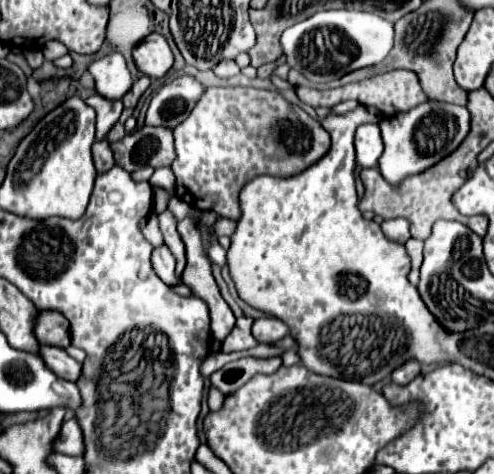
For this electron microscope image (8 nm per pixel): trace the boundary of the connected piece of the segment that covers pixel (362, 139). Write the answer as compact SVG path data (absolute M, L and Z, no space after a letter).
M376 123L360 125L356 129L354 147L356 147L356 161L362 167L376 167L378 159L382 157L382 151L384 151L378 125Z

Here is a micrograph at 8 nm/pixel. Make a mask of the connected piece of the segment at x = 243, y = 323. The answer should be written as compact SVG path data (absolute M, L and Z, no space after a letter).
M250 317L236 319L236 327L222 343L222 351L232 353L232 351L246 351L246 349L256 347L258 341L252 335L252 323L254 323L254 319L250 319Z

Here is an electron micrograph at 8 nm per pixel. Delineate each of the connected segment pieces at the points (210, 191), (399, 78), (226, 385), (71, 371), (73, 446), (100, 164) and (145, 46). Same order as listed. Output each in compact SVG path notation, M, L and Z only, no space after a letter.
M206 87L204 93L202 93L202 99L196 103L196 107L192 109L190 117L174 129L174 145L176 145L176 159L174 163L170 165L174 175L176 175L176 195L180 199L184 199L186 203L190 203L192 207L200 209L200 211L214 211L218 215L224 215L224 217L230 217L230 219L238 219L240 217L240 209L238 209L238 191L248 183L252 181L254 177L258 175L274 175L274 177L290 177L290 175L296 175L304 169L308 169L312 163L316 163L322 155L326 155L326 151L330 149L330 135L328 131L316 121L312 119L308 113L304 113L298 105L292 105L288 103L278 91L268 91L268 89L256 89L256 87Z
M390 71L360 83L350 83L342 87L342 93L354 93L360 105L376 107L386 117L410 111L428 99L416 75L410 71Z
M242 357L238 361L232 361L224 365L220 371L210 375L210 381L216 389L220 389L224 395L230 395L238 391L242 385L246 385L254 375L264 373L270 375L278 371L282 365L280 357L270 357L270 359L256 359L256 357Z
M42 345L40 347L40 357L42 361L62 379L66 381L78 381L82 375L82 363L78 363L76 359L72 359L64 349L60 347L48 347Z
M72 417L70 421L66 421L62 425L62 431L60 431L60 437L54 443L54 449L58 453L72 455L72 457L82 457L86 453L86 445L84 445L84 439L82 439L82 427L80 427L76 417Z
M106 139L94 143L92 155L94 155L94 165L96 165L98 173L108 171L110 167L114 167L114 155L112 155L112 149L110 149L110 145L108 145Z
M150 33L138 47L134 47L134 61L144 75L164 77L174 65L174 55L160 33Z

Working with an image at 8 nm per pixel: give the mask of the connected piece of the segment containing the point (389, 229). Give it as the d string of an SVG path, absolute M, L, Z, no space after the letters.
M390 219L382 223L384 235L390 237L392 241L398 243L406 243L410 239L410 223L406 219Z

